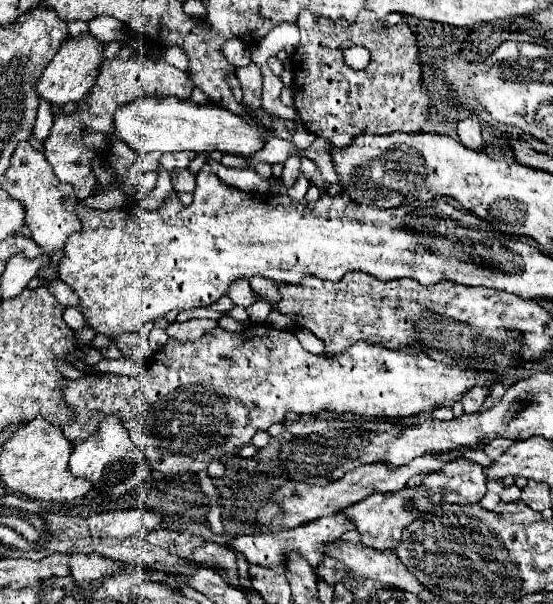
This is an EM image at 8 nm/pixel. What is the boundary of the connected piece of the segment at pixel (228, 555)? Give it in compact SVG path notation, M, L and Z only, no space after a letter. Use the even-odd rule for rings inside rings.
M206 543L194 551L192 561L196 565L202 563L216 563L222 569L222 577L238 587L238 571L236 571L236 557L224 543Z

